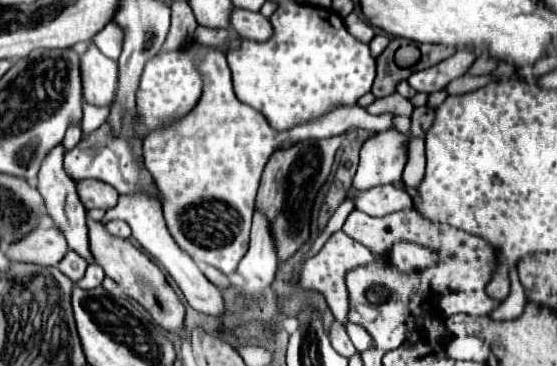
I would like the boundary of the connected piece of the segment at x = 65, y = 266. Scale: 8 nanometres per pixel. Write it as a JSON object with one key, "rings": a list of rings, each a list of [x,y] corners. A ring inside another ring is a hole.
{"rings":[[[68,250],[68,254],[62,258],[62,262],[58,264],[58,268],[60,268],[60,272],[62,274],[66,274],[72,282],[78,282],[78,280],[82,280],[82,276],[84,276],[84,272],[86,272],[86,260],[84,258],[78,258],[78,254],[74,254],[72,250]]]}

